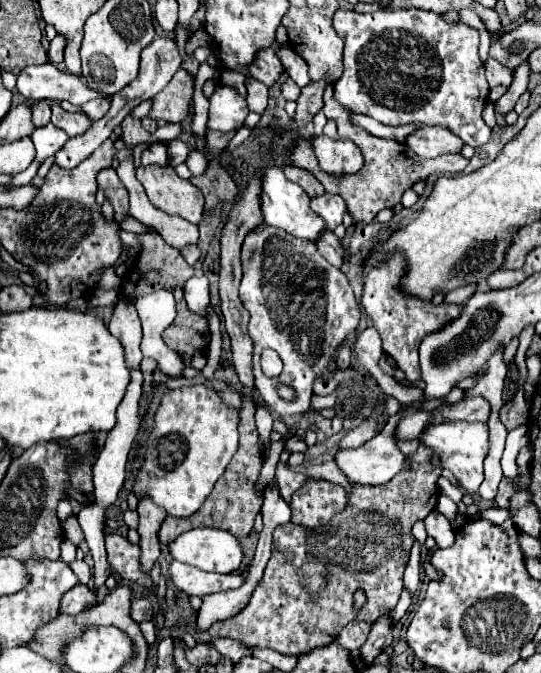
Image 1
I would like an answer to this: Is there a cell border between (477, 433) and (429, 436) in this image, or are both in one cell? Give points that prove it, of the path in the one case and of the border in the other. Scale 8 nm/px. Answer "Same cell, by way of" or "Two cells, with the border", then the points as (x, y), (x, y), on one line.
Same cell, by way of (447, 447)

